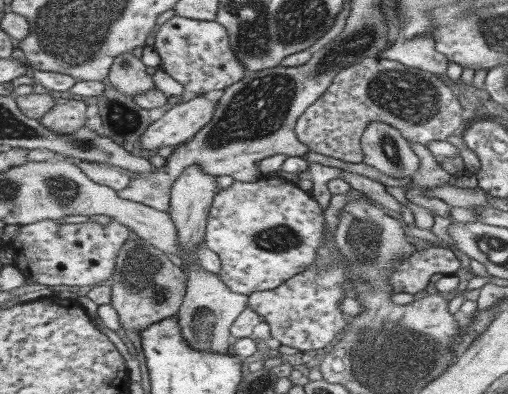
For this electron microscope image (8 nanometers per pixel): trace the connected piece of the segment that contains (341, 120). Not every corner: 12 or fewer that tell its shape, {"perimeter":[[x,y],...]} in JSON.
{"perimeter":[[380,56],[298,117],[315,153],[361,163],[372,121],[425,146],[465,114],[436,74]]}

